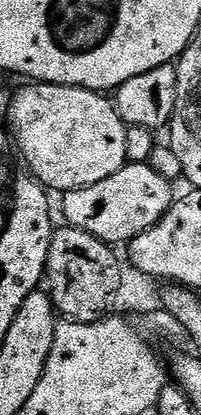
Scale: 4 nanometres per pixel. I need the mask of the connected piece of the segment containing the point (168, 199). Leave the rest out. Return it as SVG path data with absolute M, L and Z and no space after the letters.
M127 162L112 177L104 177L96 185L65 192L62 199L62 215L69 226L84 233L92 233L100 241L111 245L129 244L131 239L140 237L152 225L156 225L176 202L172 183L156 173L149 162Z

